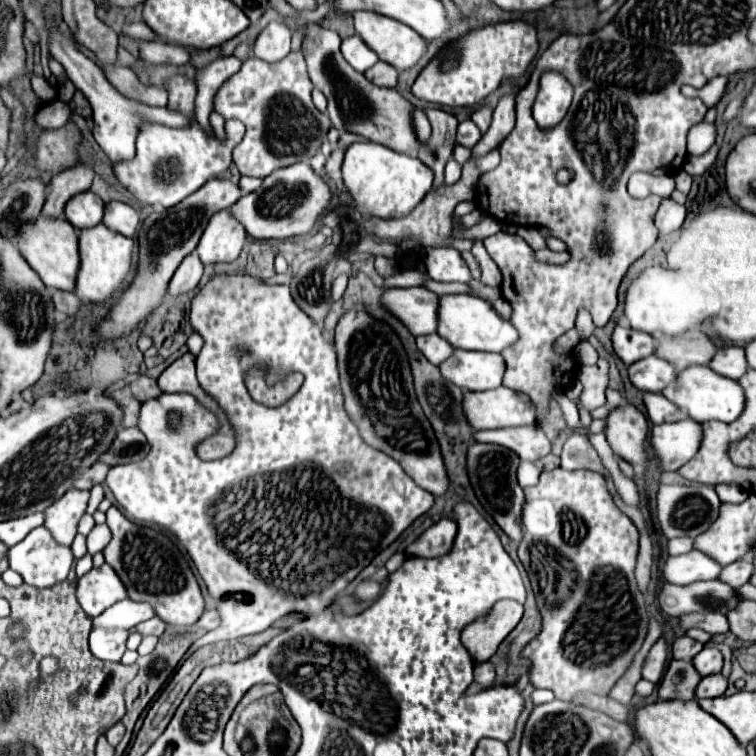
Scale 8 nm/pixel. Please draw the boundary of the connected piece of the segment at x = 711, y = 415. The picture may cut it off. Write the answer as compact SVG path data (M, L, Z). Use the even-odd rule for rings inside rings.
M690 366L686 370L682 370L676 378L674 384L670 384L664 392L662 392L670 402L674 402L676 406L682 406L684 412L688 412L688 416L696 422L710 422L710 420L720 420L720 422L734 422L744 406L746 406L746 394L742 390L742 386L736 380L730 380L726 376L716 374L714 370L710 370L708 366Z

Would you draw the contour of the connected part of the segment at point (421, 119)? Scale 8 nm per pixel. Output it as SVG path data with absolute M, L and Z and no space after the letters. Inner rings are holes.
M414 108L414 130L420 140L428 140L431 135L431 124L426 118L426 114L418 108Z

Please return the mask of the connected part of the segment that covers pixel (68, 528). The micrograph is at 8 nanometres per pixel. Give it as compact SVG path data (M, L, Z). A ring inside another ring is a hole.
M72 488L44 512L44 526L50 530L58 544L72 544L76 536L76 524L86 512L88 496L90 494L86 490Z

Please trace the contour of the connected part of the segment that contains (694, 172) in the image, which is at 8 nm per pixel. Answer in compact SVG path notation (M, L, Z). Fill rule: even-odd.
M714 144L714 146L712 146L706 154L702 154L702 156L688 156L686 162L684 162L684 170L686 170L692 178L702 176L702 174L714 164L716 154L718 154L718 146Z

